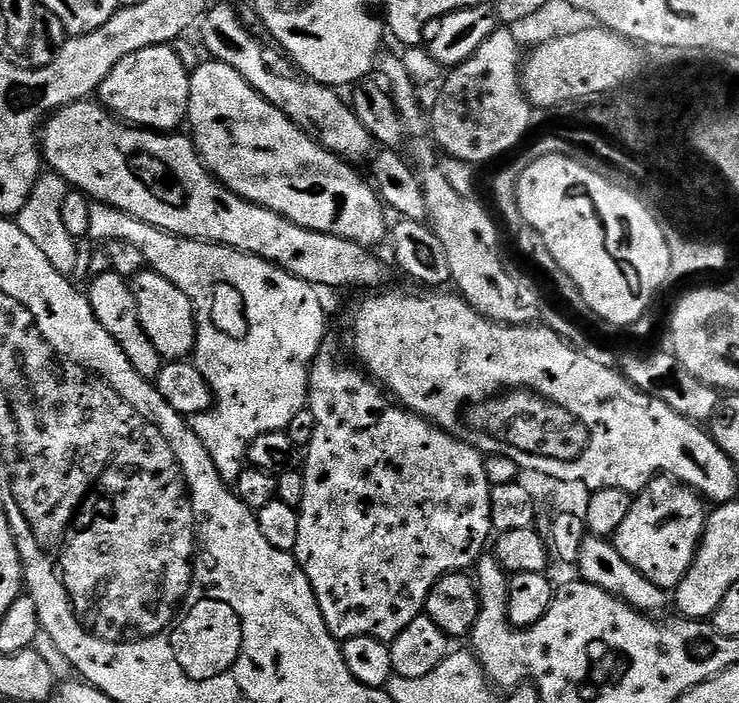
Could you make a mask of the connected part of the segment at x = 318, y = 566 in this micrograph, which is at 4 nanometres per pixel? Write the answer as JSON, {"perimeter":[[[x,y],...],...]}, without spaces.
{"perimeter":[[[321,354],[312,363],[308,374],[308,403],[314,414],[314,438],[306,446],[306,455],[302,460],[302,471],[306,482],[306,494],[302,494],[298,518],[298,542],[295,558],[306,574],[310,586],[316,595],[322,618],[337,641],[343,642],[355,636],[373,636],[385,642],[391,642],[414,618],[424,612],[424,603],[434,585],[450,572],[464,572],[471,569],[485,555],[490,537],[493,535],[492,515],[490,514],[490,494],[492,484],[488,481],[485,457],[477,448],[464,440],[454,438],[448,432],[436,427],[430,420],[423,420],[415,412],[390,399],[389,393],[381,388],[371,376],[359,367],[339,364],[332,356]]]}

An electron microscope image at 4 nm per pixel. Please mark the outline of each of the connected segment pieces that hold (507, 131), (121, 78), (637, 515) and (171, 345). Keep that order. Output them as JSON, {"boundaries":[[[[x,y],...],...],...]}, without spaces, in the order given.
{"boundaries":[[[[500,26],[466,62],[457,64],[447,73],[444,85],[440,88],[440,97],[436,105],[430,108],[430,136],[437,149],[445,157],[453,160],[464,160],[473,166],[481,166],[487,160],[508,152],[528,132],[532,124],[534,109],[528,103],[528,96],[524,92],[522,83],[522,52],[520,56],[520,44],[516,41],[515,31]]],[[[155,44],[122,58],[122,62],[106,74],[98,93],[99,103],[116,119],[137,128],[167,133],[179,129],[176,127],[188,118],[192,77],[190,68],[174,49],[166,44]]],[[[663,474],[657,475],[641,492],[633,499],[630,506],[630,514],[622,521],[622,526],[618,526],[614,543],[618,554],[638,570],[654,586],[665,590],[675,590],[682,582],[682,578],[690,570],[690,566],[696,557],[696,551],[700,549],[700,540],[704,537],[704,527],[708,525],[709,509],[706,501],[699,492],[681,484],[678,480],[673,480]]],[[[151,270],[139,272],[131,277],[134,306],[138,306],[138,322],[142,322],[142,330],[146,330],[146,338],[154,342],[154,350],[165,361],[182,360],[191,357],[196,345],[196,312],[192,308],[190,298],[174,286],[162,274]]]]}

